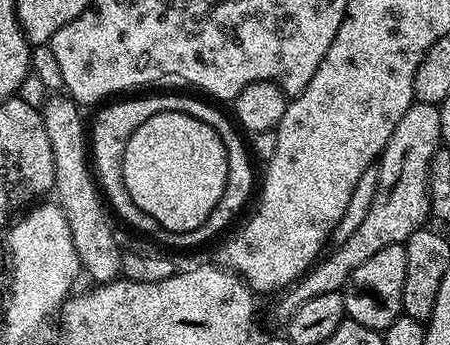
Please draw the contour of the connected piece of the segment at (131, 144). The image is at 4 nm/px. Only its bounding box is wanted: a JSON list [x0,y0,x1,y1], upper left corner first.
[122,112,228,234]

